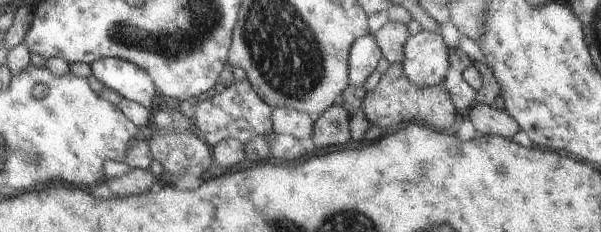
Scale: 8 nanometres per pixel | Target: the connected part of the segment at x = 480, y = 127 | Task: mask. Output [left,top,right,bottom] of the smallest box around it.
[469,104,519,140]

